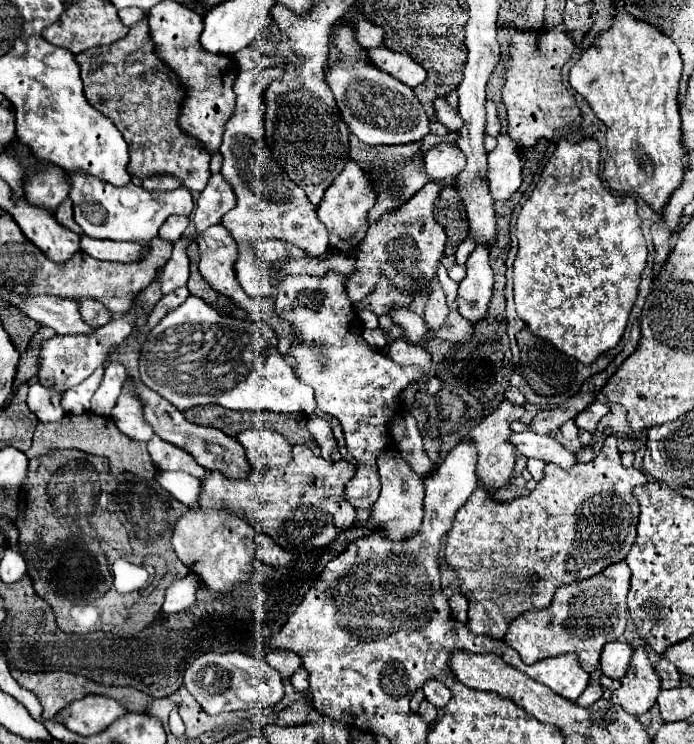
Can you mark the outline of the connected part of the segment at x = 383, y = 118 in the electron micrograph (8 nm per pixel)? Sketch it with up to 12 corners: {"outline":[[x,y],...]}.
{"outline":[[350,27],[328,67],[342,119],[368,145],[418,143],[424,157],[458,131],[430,133],[414,89],[356,61]]}

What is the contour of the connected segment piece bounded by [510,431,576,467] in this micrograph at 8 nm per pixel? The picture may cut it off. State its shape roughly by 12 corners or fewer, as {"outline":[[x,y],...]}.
{"outline":[[512,433],[518,453],[572,467],[574,453],[550,435]]}

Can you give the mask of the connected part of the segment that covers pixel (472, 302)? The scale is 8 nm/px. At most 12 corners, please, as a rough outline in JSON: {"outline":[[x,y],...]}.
{"outline":[[488,249],[466,259],[458,289],[464,319],[486,319],[494,273]]}

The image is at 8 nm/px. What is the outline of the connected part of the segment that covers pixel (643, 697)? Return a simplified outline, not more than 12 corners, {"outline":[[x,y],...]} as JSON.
{"outline":[[644,645],[632,661],[612,701],[632,715],[648,711],[660,679]]}

